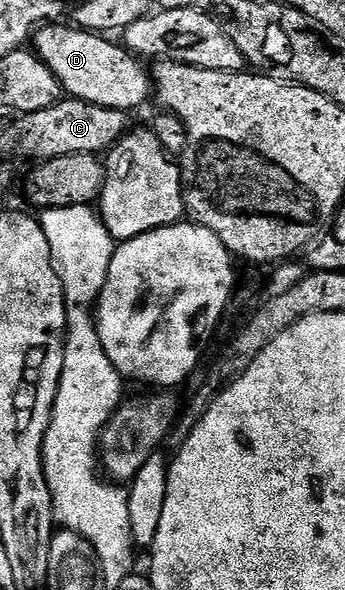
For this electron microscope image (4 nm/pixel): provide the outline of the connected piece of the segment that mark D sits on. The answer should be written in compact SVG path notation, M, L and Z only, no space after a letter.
M48 23L34 34L33 49L49 67L49 71L53 71L53 75L57 75L60 85L63 86L64 94L101 107L134 111L146 103L147 97L149 101L153 93L153 85L149 80L148 70L146 68L143 70L139 66L142 64L122 44L114 45L111 41L114 40L97 33L88 33L87 30L71 23Z

